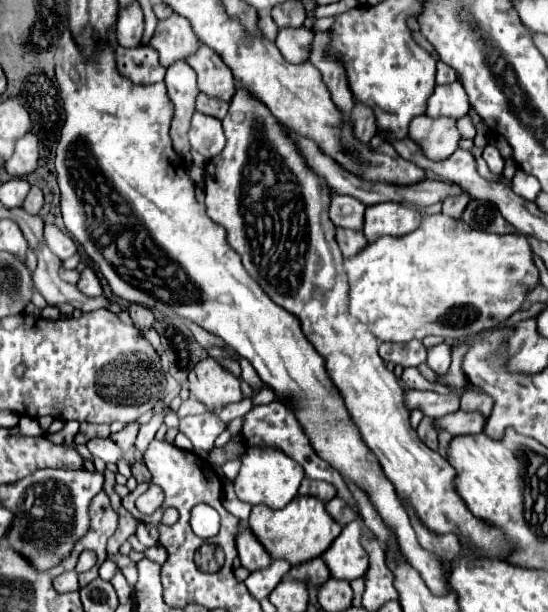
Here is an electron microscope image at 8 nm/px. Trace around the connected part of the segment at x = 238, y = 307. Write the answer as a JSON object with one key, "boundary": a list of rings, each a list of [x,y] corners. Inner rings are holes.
{"boundary":[[[70,31],[62,33],[54,61],[60,97],[66,109],[66,121],[60,131],[56,149],[56,171],[62,193],[60,209],[66,229],[98,265],[112,293],[130,303],[138,303],[148,309],[158,307],[158,311],[166,309],[166,313],[176,313],[184,319],[190,319],[212,335],[218,335],[236,353],[246,357],[266,385],[272,385],[278,395],[284,393],[290,397],[292,411],[308,433],[318,457],[328,461],[344,477],[356,481],[368,493],[374,509],[382,521],[396,531],[402,553],[422,575],[430,591],[446,593],[446,575],[440,567],[438,557],[420,547],[410,519],[396,497],[394,485],[382,477],[382,469],[374,453],[370,453],[370,449],[360,439],[360,433],[344,407],[344,399],[324,369],[324,359],[304,337],[300,321],[280,305],[272,303],[262,287],[252,277],[248,277],[240,255],[236,255],[236,251],[226,245],[224,227],[216,225],[206,215],[206,207],[196,201],[196,185],[188,177],[184,161],[174,151],[168,135],[174,111],[172,101],[166,95],[166,85],[134,85],[122,77],[116,69],[114,51],[110,47],[100,49],[94,61],[84,61]]]}

